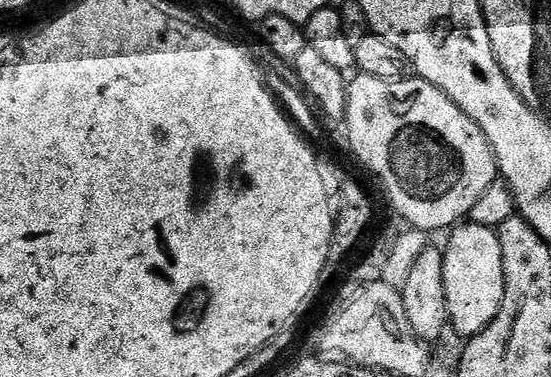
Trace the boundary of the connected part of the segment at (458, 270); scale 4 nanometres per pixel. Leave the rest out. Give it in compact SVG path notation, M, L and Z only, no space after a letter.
M461 223L448 234L449 242L443 245L443 291L445 292L445 312L448 324L465 339L473 339L497 317L505 300L505 280L503 279L503 251L499 251L496 228L487 225Z

